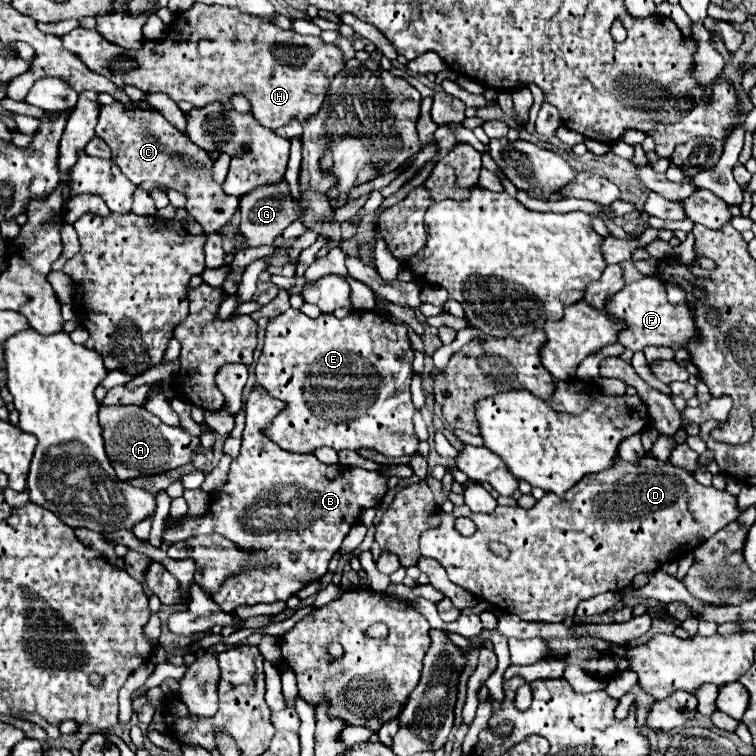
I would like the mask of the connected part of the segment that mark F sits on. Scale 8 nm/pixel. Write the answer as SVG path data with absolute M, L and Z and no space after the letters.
M647 276L633 286L625 286L605 304L605 312L611 316L611 320L617 320L617 316L623 320L625 328L619 332L619 342L633 352L643 350L645 346L685 346L695 336L695 324L687 310L687 304L667 302L665 286L657 276Z

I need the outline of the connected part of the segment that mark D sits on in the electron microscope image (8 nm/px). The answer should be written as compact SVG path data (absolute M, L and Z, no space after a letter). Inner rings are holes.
M645 456L639 464L615 460L613 468L587 476L559 498L547 492L533 508L521 506L497 506L489 514L473 514L467 506L457 506L453 512L439 512L441 524L427 528L421 536L421 554L435 558L449 574L449 580L479 600L495 602L509 614L517 614L523 620L563 622L567 616L575 618L579 602L605 592L621 592L631 584L639 572L655 572L667 560L681 560L695 550L703 540L711 538L717 530L737 520L737 500L729 492L721 492L713 486L699 484L691 472ZM457 516L469 516L477 524L477 532L469 538L451 534L451 522ZM501 542L509 548L509 558L501 558L491 552L489 544Z

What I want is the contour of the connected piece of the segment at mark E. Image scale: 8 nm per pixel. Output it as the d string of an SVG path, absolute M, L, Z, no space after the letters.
M289 308L277 318L271 318L265 332L263 352L255 370L257 384L287 404L267 428L267 436L271 436L275 444L289 452L315 452L321 446L329 446L337 452L343 448L373 448L387 458L417 452L419 438L413 430L413 414L417 410L409 392L413 350L407 328L401 322L387 320L371 310L353 310L347 318L337 320L333 314L309 318L301 310Z

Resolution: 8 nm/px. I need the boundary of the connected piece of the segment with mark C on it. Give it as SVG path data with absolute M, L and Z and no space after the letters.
M119 102L101 106L97 136L109 144L113 154L111 160L115 160L115 164L129 180L133 180L133 184L153 180L165 184L167 188L179 188L177 192L187 198L185 210L203 226L205 232L219 232L231 220L239 198L223 192L223 186L213 180L209 154L195 146L187 134L179 132L171 122L167 122L159 110L141 110Z

